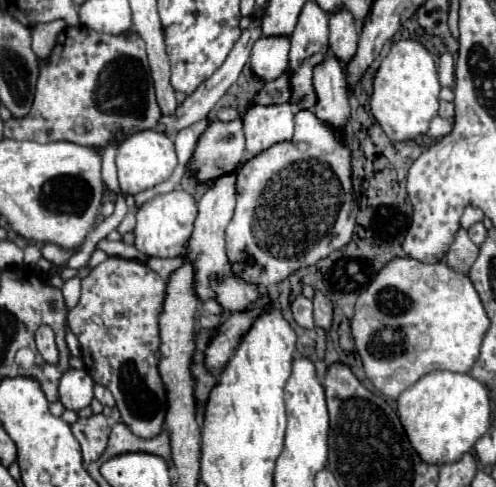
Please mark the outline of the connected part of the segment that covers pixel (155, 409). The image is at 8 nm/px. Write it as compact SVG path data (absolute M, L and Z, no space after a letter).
M108 257L82 279L82 297L68 313L84 365L94 383L112 391L122 421L138 437L156 437L164 425L166 391L158 375L158 315L166 281L142 261Z

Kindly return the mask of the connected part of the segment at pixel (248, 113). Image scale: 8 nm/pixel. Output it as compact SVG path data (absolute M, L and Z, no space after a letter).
M248 103L240 115L246 149L256 155L276 141L290 141L294 131L294 111L290 103L260 105Z

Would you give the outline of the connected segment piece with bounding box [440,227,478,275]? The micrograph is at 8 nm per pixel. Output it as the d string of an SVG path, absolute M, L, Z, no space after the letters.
M458 229L456 235L454 235L454 241L450 243L450 249L442 255L442 263L448 265L450 269L458 271L458 273L468 273L472 263L476 261L478 257L478 245L474 245L468 237L468 231L466 229Z

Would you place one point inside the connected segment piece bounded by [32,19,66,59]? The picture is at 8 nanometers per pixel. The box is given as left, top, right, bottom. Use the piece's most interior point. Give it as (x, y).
(42, 35)

